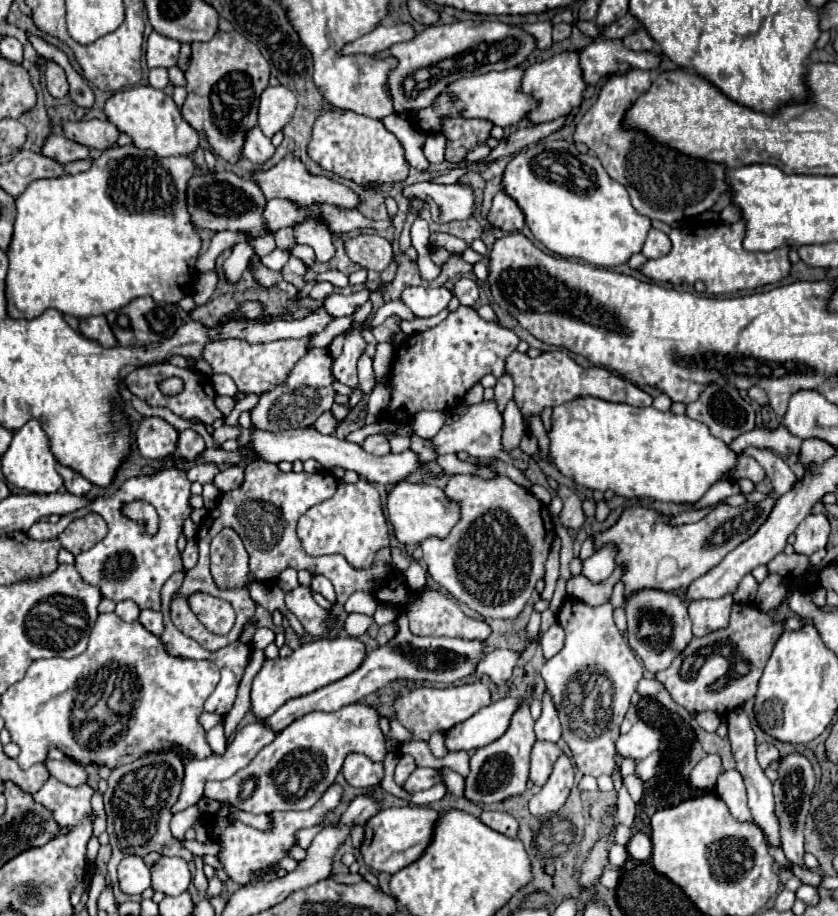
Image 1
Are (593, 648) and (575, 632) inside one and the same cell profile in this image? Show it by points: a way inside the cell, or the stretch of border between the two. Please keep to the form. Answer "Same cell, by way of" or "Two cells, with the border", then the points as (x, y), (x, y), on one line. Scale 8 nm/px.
Same cell, by way of (586, 638)

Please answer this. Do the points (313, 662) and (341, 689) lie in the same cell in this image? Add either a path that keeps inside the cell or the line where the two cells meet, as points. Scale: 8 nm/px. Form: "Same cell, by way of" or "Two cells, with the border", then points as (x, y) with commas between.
Two cells, with the border (294, 699), (310, 694), (310, 692), (314, 692), (318, 688), (323, 688), (344, 676), (348, 676), (348, 674), (354, 672), (362, 664), (365, 657)

